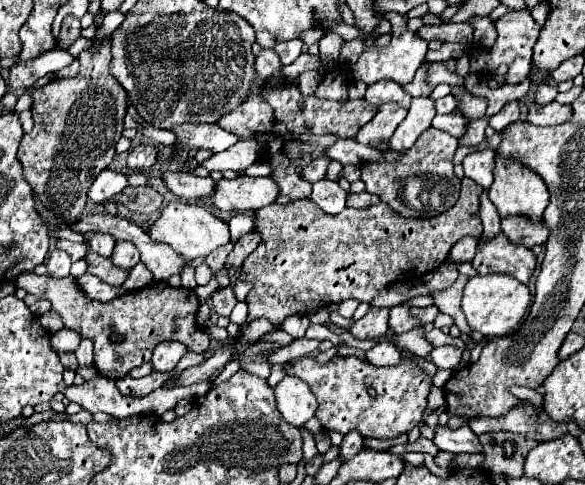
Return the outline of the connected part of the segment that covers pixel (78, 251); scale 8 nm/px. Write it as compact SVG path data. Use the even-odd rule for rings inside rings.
M58 239L56 247L58 247L58 249L64 249L64 251L66 251L66 253L72 257L72 261L86 259L86 253L88 253L88 247L86 247L86 243L78 245L78 243L72 243L72 241L66 241L66 239Z

